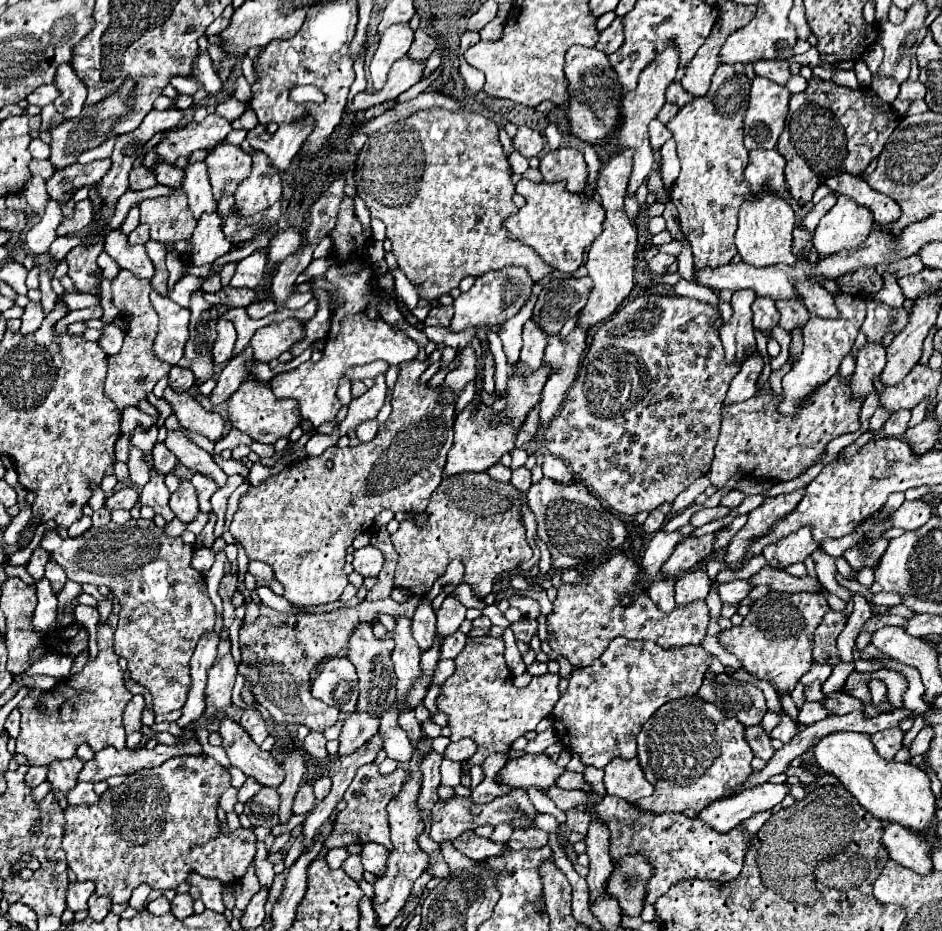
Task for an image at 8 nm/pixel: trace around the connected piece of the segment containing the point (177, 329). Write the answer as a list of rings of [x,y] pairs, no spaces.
[[[152,292],[150,300],[160,318],[158,334],[154,340],[154,354],[158,360],[176,366],[178,360],[184,356],[190,310],[178,306],[174,300],[166,296],[160,296],[158,292]]]

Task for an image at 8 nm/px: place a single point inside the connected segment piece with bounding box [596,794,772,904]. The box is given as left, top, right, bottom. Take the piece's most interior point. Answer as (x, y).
(680, 847)

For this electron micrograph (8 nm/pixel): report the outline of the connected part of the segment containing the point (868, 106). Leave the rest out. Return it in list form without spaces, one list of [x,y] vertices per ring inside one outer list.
[[[812,76],[802,94],[790,96],[786,128],[776,144],[776,150],[786,158],[784,176],[792,198],[806,204],[812,200],[814,190],[830,176],[844,172],[862,176],[868,164],[882,152],[898,120],[894,108],[882,102],[874,90],[852,90]]]

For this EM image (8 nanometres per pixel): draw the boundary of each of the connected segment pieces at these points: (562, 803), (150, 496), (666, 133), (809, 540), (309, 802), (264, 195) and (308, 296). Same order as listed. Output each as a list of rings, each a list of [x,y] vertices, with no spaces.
[[[550,786],[544,790],[552,802],[560,808],[560,810],[570,810],[570,808],[576,808],[578,804],[586,804],[590,800],[590,794],[588,792],[580,792],[580,790],[562,790],[558,786]]]
[[[154,468],[150,470],[150,482],[142,488],[142,494],[140,494],[140,502],[144,506],[150,506],[156,514],[160,514],[166,522],[170,522],[174,518],[174,512],[170,510],[168,506],[168,498],[170,498],[170,492],[164,484],[164,476],[160,476]]]
[[[656,118],[650,122],[650,144],[652,144],[652,148],[654,150],[660,150],[660,146],[668,140],[668,138],[672,138],[672,132],[662,124],[662,122],[658,122]]]
[[[804,526],[798,532],[792,532],[792,536],[784,536],[782,540],[768,544],[762,554],[766,560],[778,560],[784,568],[794,562],[804,562],[806,556],[810,556],[814,550],[818,550],[816,540],[810,534],[810,528]]]
[[[302,784],[294,798],[294,814],[308,814],[316,806],[312,784]]]
[[[252,152],[252,172],[246,180],[242,180],[242,184],[238,184],[238,190],[234,192],[236,208],[242,218],[266,210],[280,198],[280,194],[282,186],[278,170],[270,164],[270,158],[264,152]]]
[[[312,291],[305,293],[294,292],[286,301],[285,308],[288,309],[300,309],[305,306],[311,299],[313,299]]]

